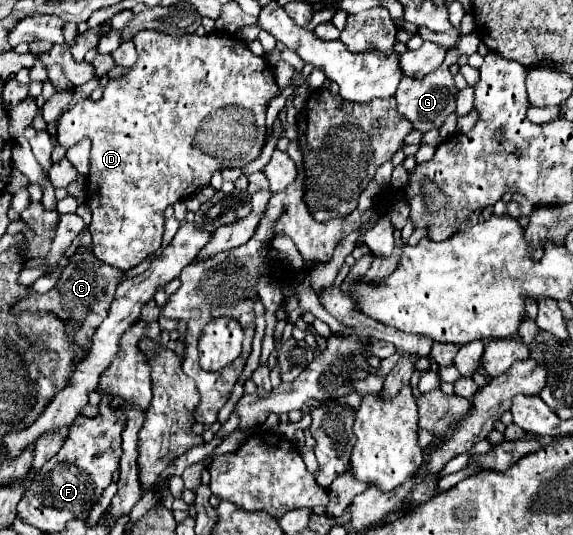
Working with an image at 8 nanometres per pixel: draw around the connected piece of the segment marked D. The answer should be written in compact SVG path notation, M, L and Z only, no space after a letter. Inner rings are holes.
M143 30L133 36L133 44L137 48L137 62L123 76L109 80L99 102L85 98L73 110L65 112L57 128L57 140L63 148L71 148L83 138L91 140L87 176L87 206L93 216L89 226L93 236L91 248L97 260L123 272L161 248L163 210L167 206L207 186L215 170L241 168L261 154L267 132L267 102L277 92L277 82L267 60L255 56L237 36L219 32L207 36L163 36L161 32ZM223 112L247 112L247 116L251 116L251 132L243 132L239 140L227 140L223 152L219 152L219 148L203 148L203 128L207 128L207 120L215 120L215 116L223 116Z

